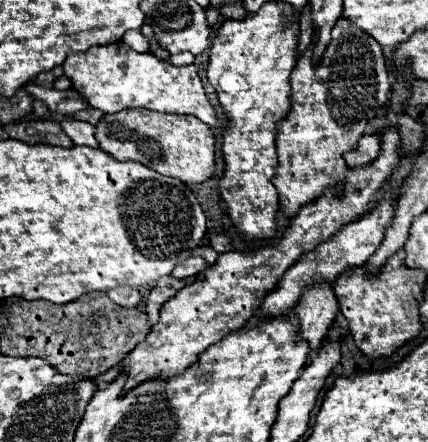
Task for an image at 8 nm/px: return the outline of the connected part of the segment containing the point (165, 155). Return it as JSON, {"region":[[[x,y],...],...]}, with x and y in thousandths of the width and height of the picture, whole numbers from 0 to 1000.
{"region":[[[306,244],[273,258],[245,258],[222,290],[222,312],[231,330],[273,362],[329,367],[442,421],[479,412],[502,385],[502,308],[493,290],[456,262]]]}

